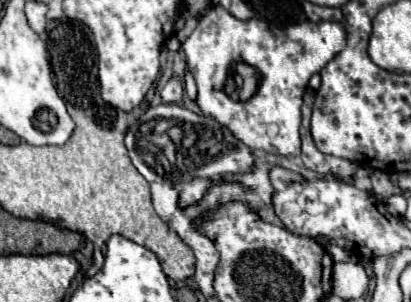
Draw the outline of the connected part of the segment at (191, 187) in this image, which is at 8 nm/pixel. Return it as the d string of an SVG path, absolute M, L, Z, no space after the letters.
M192 180L192 182L188 182L188 184L176 184L176 188L180 190L180 194L178 194L180 206L184 208L184 206L188 206L188 204L200 200L202 194L204 194L204 190L206 190L210 184L214 184L214 182L218 182L218 180Z

